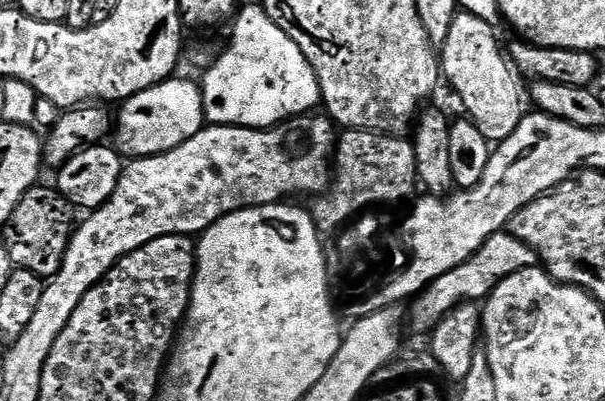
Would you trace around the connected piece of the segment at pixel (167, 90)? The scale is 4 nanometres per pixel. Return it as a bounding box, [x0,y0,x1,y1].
[116,75,205,157]

